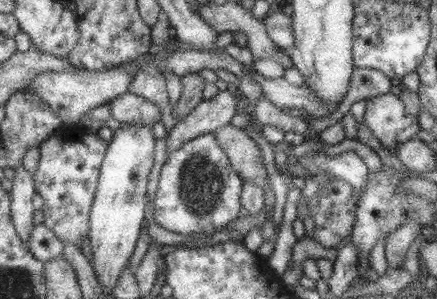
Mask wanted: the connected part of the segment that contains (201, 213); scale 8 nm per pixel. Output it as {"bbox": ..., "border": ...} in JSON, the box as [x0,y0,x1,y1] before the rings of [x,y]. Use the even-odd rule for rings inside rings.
{"bbox":[152,133,242,233],"border":[[[205,133],[172,150],[162,164],[153,198],[152,219],[172,233],[212,233],[226,227],[242,213],[240,191],[241,177],[232,169],[228,156],[220,149],[214,135]]]}

